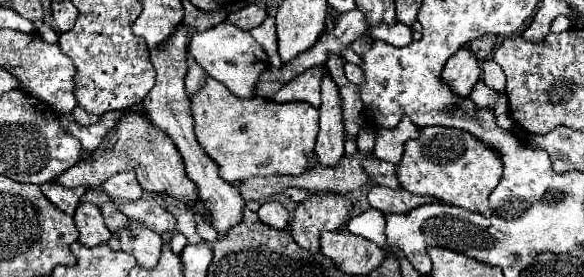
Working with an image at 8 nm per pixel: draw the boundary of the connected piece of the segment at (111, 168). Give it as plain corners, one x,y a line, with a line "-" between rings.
133,113
125,115
113,127
113,131
109,131
103,145
95,151
93,157
83,159
77,165
73,165
57,181
67,187
79,187
79,185
97,187
97,185
101,185
101,181
113,177
113,173
119,173
121,169
129,169
129,165
133,165
133,169
137,169
137,179
145,191
159,193
159,195
169,193
169,197
175,197
177,201
195,207
197,215
201,215
203,221
211,223
211,213
205,207
205,203
197,197
197,187
193,185
193,181
185,175
181,155
179,155
177,147
173,145
173,141
169,141
169,137
165,137
165,133
159,133
159,129
155,129
149,121
145,121
143,117
137,117

